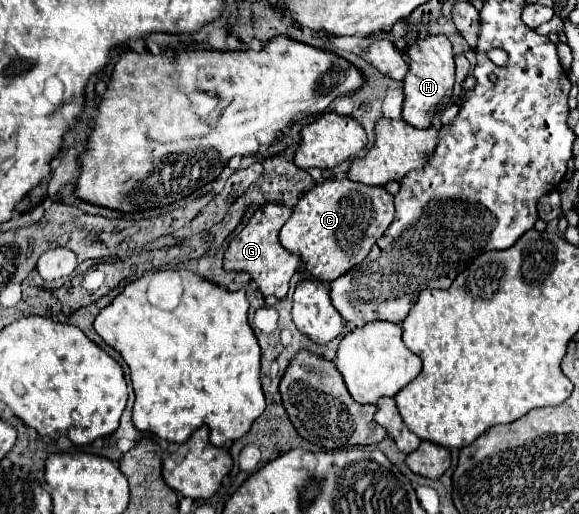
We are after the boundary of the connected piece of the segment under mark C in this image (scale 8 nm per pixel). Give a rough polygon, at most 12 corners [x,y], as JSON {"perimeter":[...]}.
{"perimeter":[[349,178],[299,198],[279,240],[313,278],[365,260],[393,222],[383,186]]}

